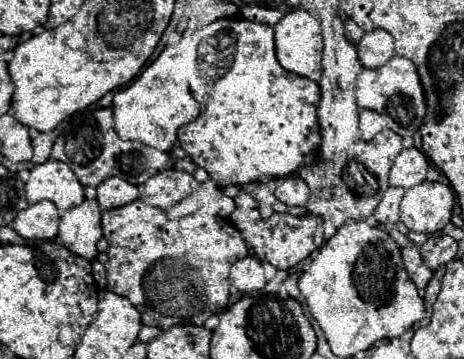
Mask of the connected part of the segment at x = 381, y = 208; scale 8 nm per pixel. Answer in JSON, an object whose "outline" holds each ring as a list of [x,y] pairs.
{"outline":[[[389,188],[381,200],[381,204],[377,206],[373,218],[377,220],[377,224],[387,224],[387,222],[397,222],[399,220],[399,204],[403,198],[405,190],[403,188]]]}

